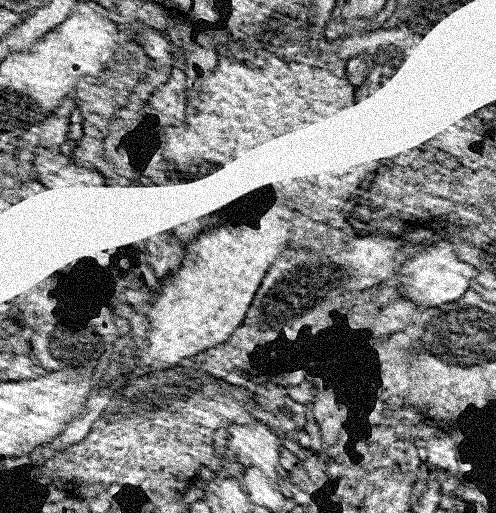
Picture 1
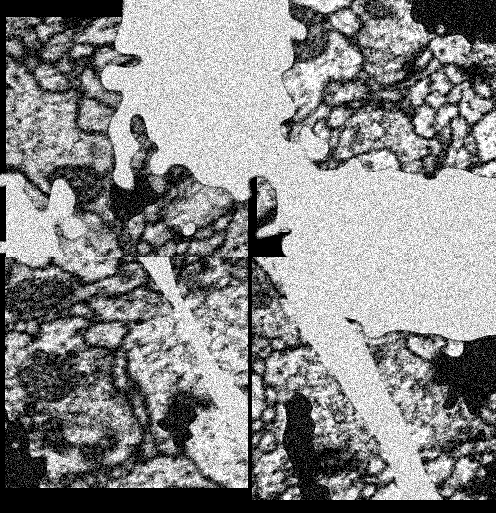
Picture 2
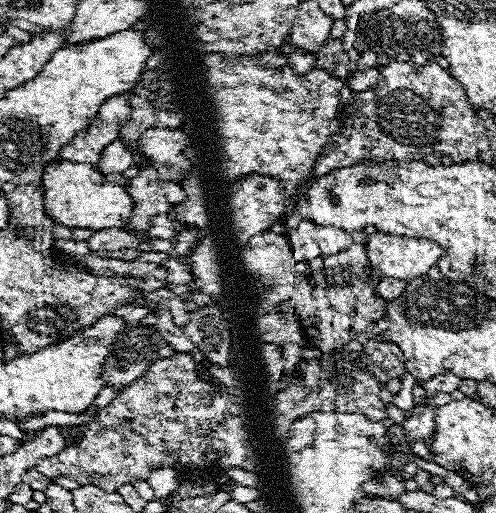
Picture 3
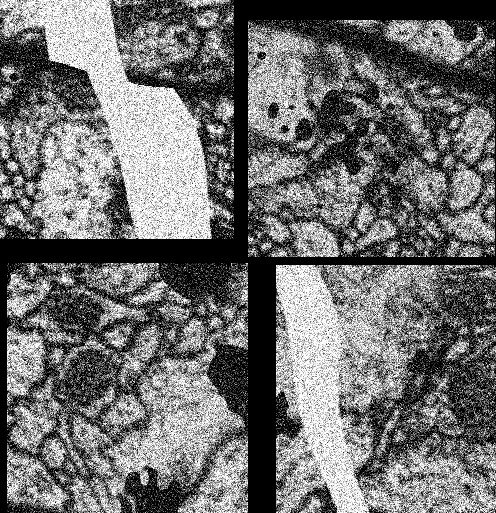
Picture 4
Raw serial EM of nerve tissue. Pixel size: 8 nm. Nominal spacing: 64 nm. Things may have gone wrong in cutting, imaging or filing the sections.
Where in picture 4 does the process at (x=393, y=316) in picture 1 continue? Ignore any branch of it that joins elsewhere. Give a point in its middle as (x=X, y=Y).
(x=200, y=20)

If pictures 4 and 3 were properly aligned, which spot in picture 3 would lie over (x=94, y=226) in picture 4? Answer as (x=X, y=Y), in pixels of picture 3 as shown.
(x=355, y=507)

